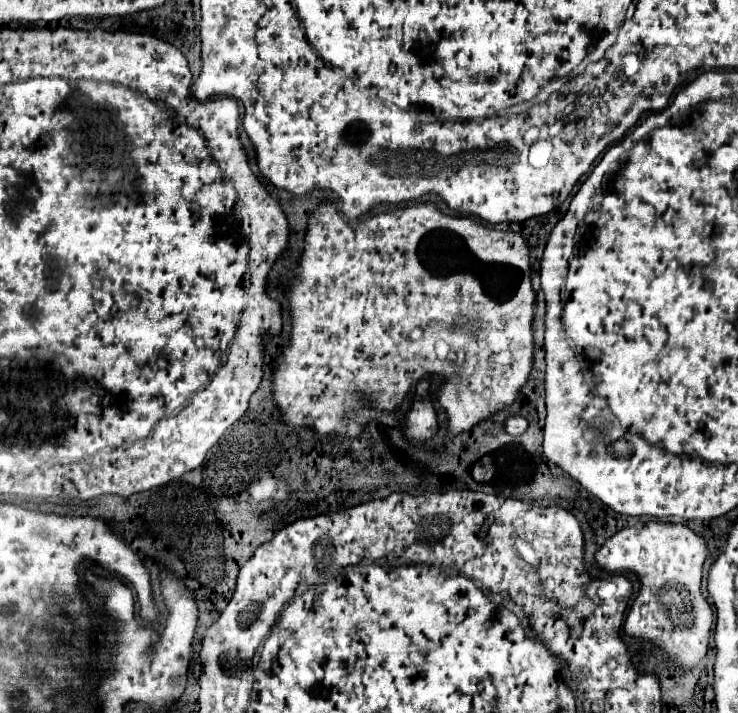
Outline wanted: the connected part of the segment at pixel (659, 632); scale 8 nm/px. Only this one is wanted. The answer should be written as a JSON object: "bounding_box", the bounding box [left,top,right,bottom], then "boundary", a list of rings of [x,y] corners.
{"bounding_box":[594,523,714,669],"boundary":[[[636,523],[632,527],[626,527],[612,535],[594,555],[596,565],[600,565],[606,571],[632,571],[638,575],[640,581],[640,595],[634,599],[624,631],[628,637],[640,639],[644,643],[650,643],[652,647],[658,647],[670,661],[674,661],[682,669],[694,669],[708,653],[710,643],[710,629],[714,623],[714,609],[708,603],[708,599],[702,595],[702,567],[708,557],[708,545],[702,537],[698,537],[692,529],[684,525],[674,523]]]}

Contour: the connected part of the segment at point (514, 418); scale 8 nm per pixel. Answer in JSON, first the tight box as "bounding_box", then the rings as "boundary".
{"bounding_box":[504,415,528,435],"boundary":[[[508,415],[504,421],[504,429],[510,435],[520,435],[520,433],[524,433],[526,427],[528,427],[528,421],[522,415]]]}

